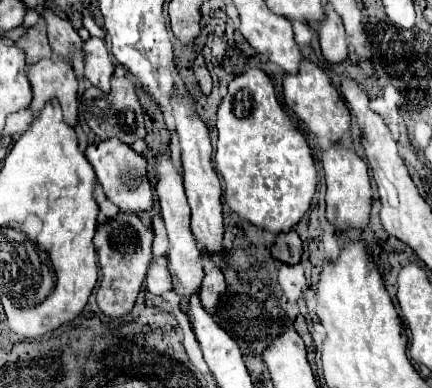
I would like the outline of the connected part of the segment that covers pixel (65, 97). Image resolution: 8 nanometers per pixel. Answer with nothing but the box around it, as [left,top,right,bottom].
[29,58,77,126]

